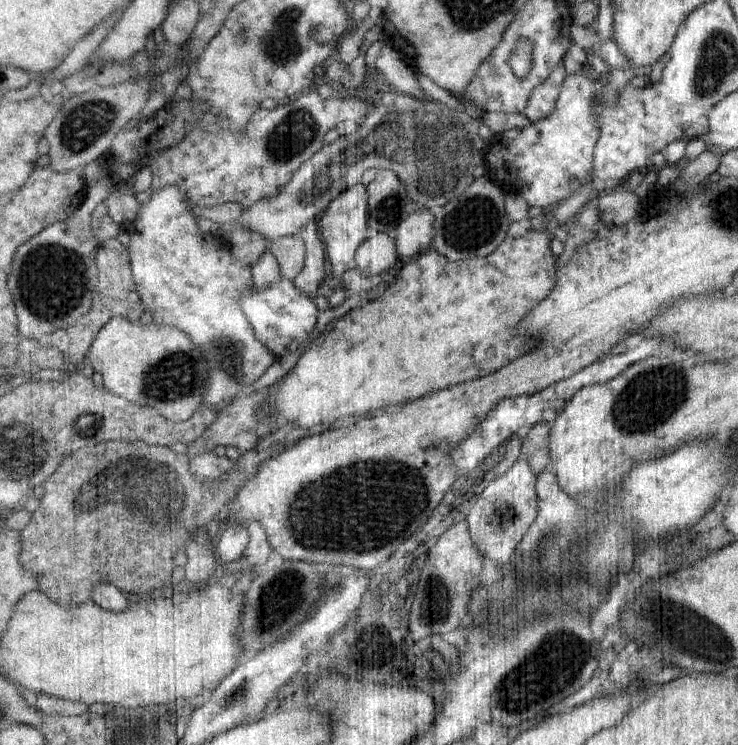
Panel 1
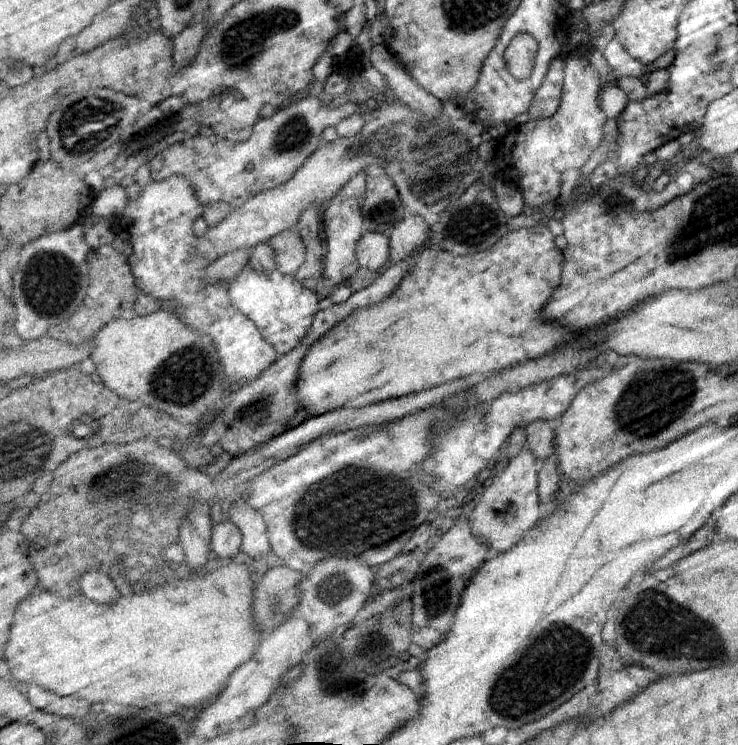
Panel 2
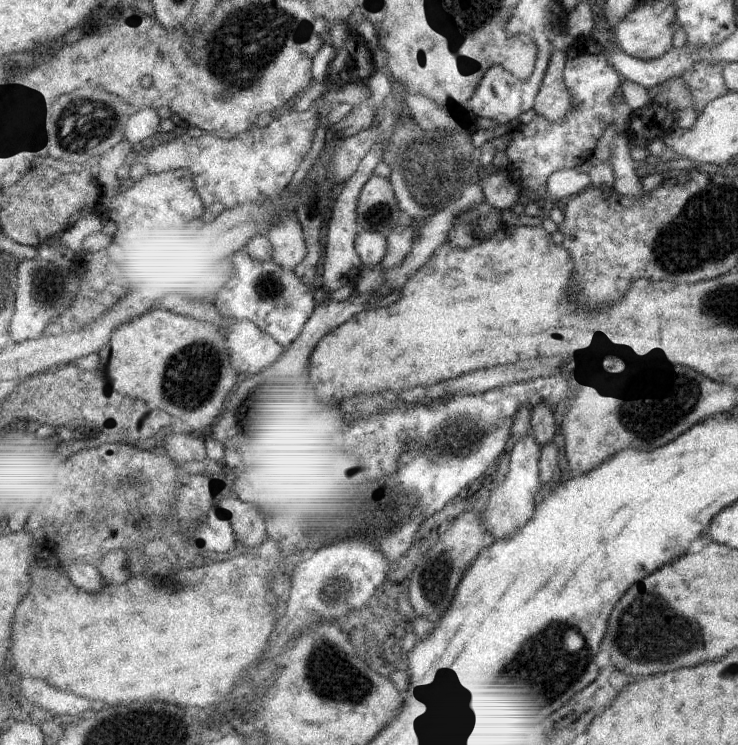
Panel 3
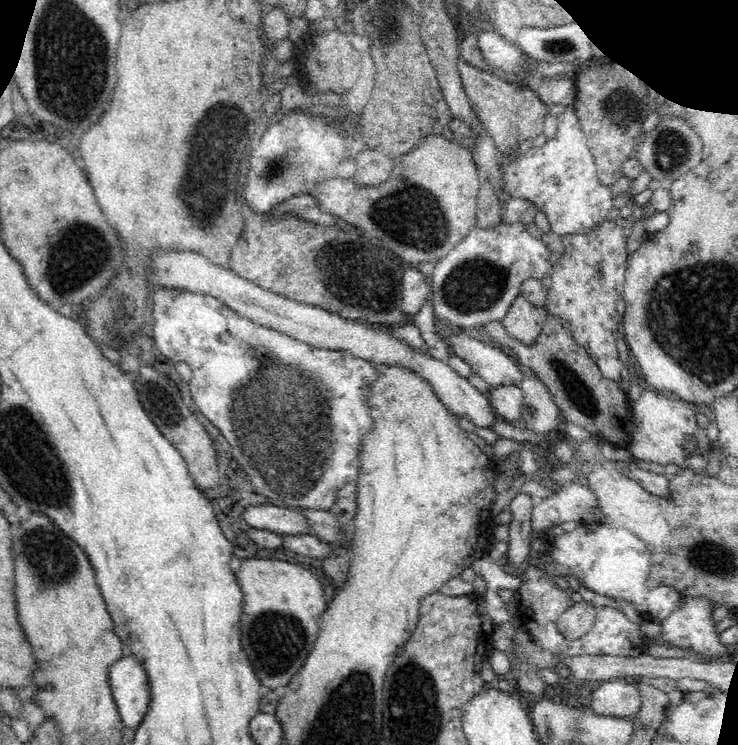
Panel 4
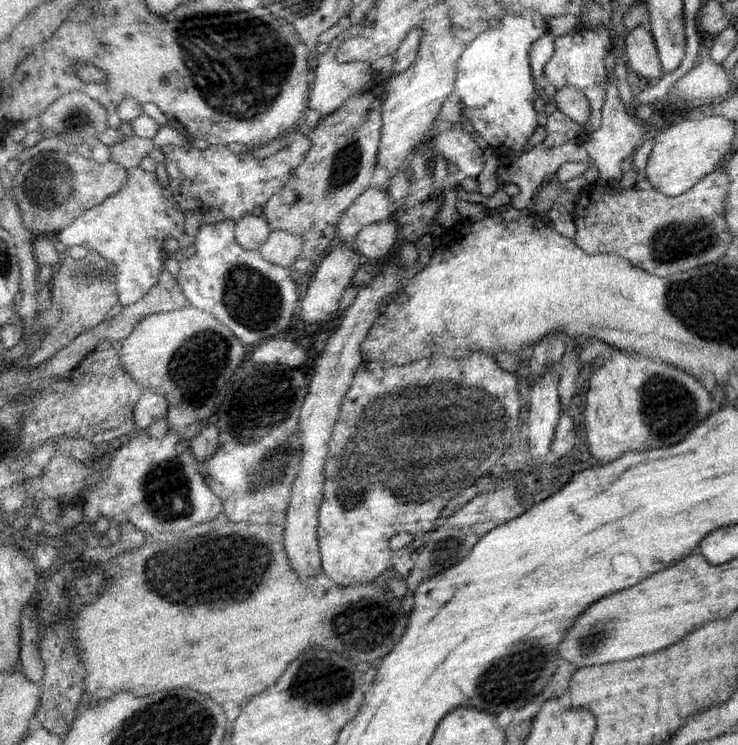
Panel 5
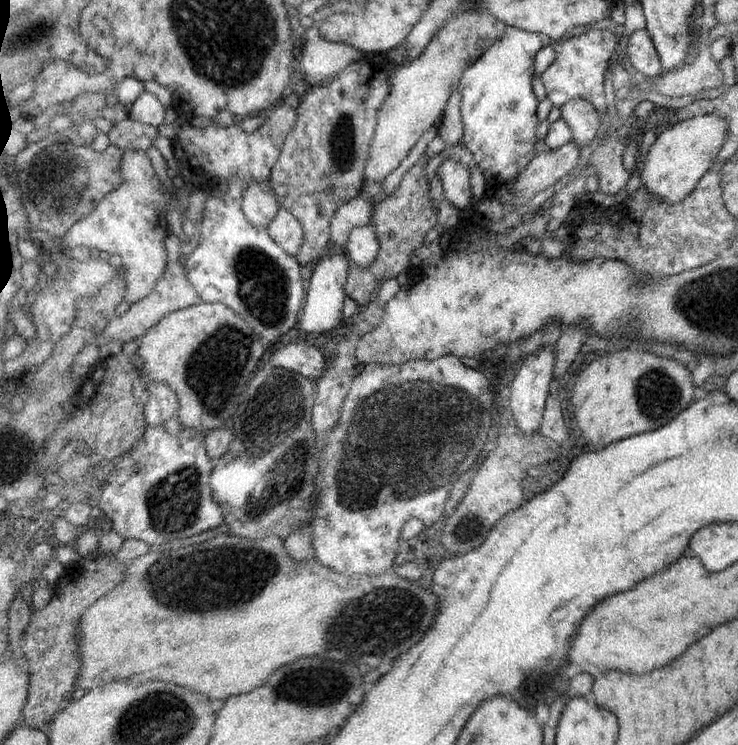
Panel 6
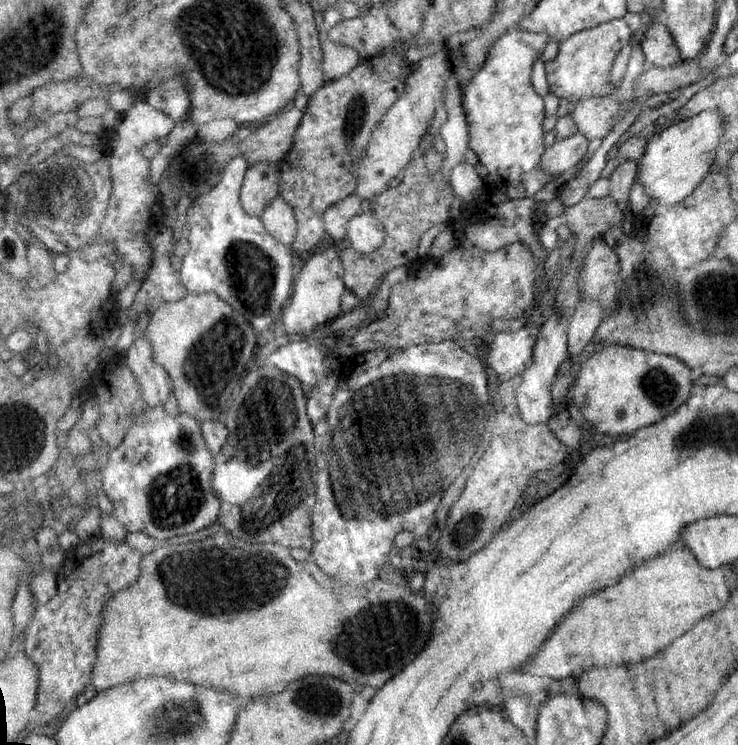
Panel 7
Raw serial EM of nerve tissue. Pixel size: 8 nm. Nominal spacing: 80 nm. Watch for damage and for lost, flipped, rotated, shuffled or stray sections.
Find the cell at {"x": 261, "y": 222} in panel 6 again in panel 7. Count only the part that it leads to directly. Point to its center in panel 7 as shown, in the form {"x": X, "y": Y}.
{"x": 261, "y": 188}

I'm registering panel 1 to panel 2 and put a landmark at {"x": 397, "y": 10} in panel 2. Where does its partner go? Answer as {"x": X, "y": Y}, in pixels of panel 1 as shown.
{"x": 397, "y": 10}

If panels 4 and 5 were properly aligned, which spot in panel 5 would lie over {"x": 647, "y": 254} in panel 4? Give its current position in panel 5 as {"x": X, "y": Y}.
{"x": 190, "y": 122}

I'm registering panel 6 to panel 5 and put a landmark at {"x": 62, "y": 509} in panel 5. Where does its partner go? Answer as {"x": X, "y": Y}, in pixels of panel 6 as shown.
{"x": 71, "y": 520}

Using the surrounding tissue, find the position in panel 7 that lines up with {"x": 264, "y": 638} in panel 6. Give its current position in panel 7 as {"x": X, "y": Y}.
{"x": 278, "y": 642}

